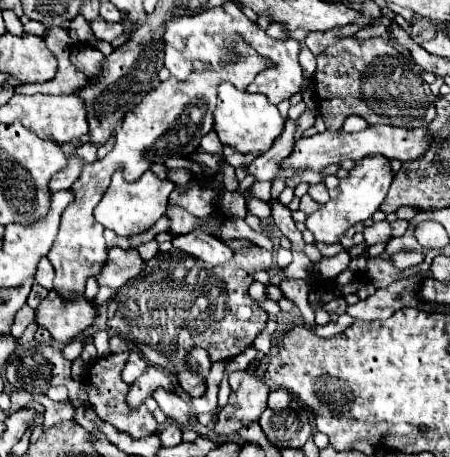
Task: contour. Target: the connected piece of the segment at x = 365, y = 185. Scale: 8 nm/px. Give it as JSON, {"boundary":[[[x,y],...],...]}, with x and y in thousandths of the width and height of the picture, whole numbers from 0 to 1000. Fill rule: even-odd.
{"boundary":[[[820,341],[820,346],[811,346],[811,354],[789,359],[789,368],[776,376],[776,385],[767,394],[758,394],[753,429],[744,438],[731,438],[727,446],[718,446],[704,464],[696,464],[678,481],[678,495],[700,516],[700,534],[744,534],[758,525],[758,516],[767,516],[767,508],[780,495],[824,477],[842,460],[842,451],[869,407],[869,394],[873,394],[873,376],[869,376],[860,346]]]}

